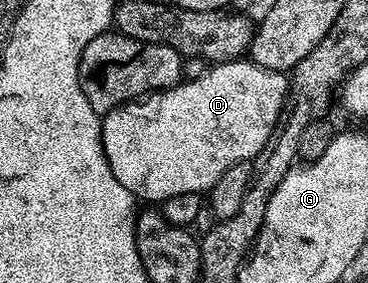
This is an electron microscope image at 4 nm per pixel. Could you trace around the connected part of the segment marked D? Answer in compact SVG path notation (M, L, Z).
M235 60L211 65L199 78L194 78L191 82L183 80L177 86L167 86L165 90L155 90L141 100L126 102L123 106L117 106L115 110L109 110L102 118L102 147L104 148L104 156L112 168L112 176L116 176L116 180L120 180L120 184L124 184L124 188L128 188L128 192L133 194L135 199L142 201L143 198L146 201L143 203L146 204L161 204L172 196L180 196L181 194L208 192L216 184L216 180L220 180L220 176L224 176L224 172L228 172L228 168L232 168L232 164L250 162L254 160L254 157L257 159L271 145L276 134L276 127L287 109L288 95L291 90L291 84L283 71L260 68L255 62L249 60Z

